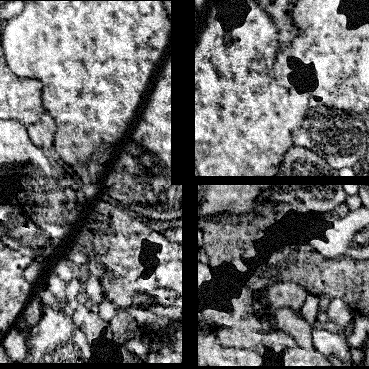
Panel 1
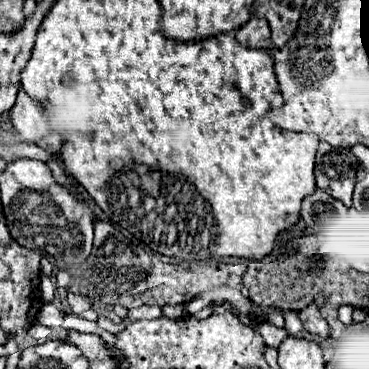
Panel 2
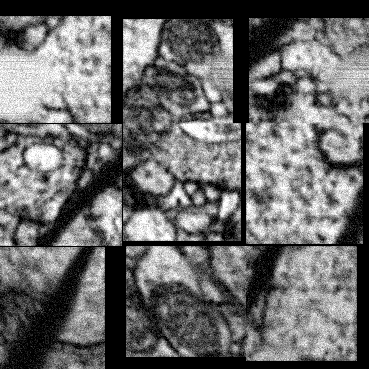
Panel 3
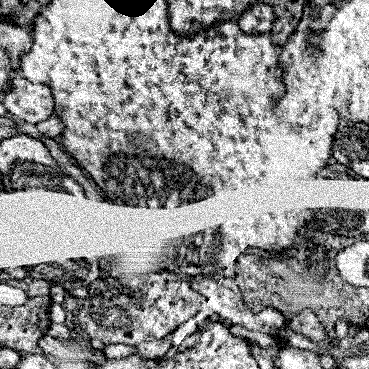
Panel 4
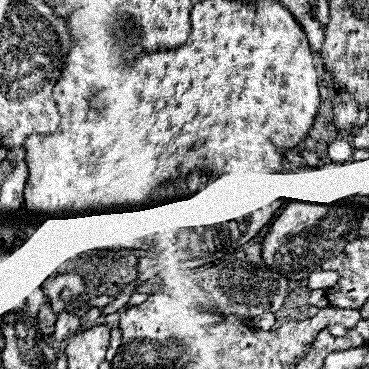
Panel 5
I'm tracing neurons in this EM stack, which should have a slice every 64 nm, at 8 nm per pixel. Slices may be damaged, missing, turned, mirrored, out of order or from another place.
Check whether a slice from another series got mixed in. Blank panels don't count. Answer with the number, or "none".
none

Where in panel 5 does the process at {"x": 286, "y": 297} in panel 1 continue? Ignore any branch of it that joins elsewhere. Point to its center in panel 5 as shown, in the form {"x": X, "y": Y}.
{"x": 67, "y": 325}

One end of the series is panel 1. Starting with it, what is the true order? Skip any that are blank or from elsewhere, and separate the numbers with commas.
1, 3, 4, 2, 5

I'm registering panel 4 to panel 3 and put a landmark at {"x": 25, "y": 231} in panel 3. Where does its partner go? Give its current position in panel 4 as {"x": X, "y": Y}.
{"x": 2, "y": 362}

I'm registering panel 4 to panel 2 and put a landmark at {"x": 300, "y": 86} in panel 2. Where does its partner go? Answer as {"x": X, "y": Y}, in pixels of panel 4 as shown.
{"x": 304, "y": 81}

